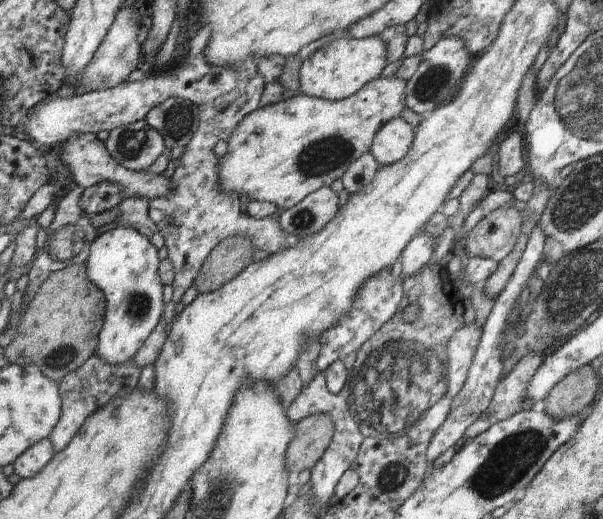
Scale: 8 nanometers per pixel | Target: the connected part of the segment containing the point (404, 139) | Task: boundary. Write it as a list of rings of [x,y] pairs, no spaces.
[[[401,117],[384,124],[374,136],[370,153],[378,165],[399,162],[413,144],[415,130]]]

